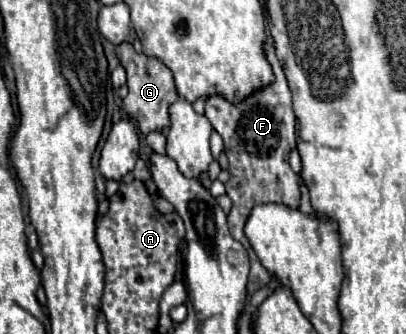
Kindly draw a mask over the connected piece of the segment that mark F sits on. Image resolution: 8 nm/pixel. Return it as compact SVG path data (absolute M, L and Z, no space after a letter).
M267 36L263 44L265 56L273 68L275 80L269 86L263 86L255 92L251 92L245 100L231 104L227 98L213 94L207 98L205 104L205 116L213 124L213 128L221 134L225 142L225 154L229 158L229 182L227 196L233 200L233 208L229 212L229 232L235 240L239 240L251 260L251 272L249 272L249 284L247 290L253 294L255 290L269 284L271 274L263 268L259 260L255 260L255 252L249 248L247 238L243 234L243 226L247 222L247 216L255 204L263 202L277 202L297 208L299 206L299 174L295 174L289 166L289 152L295 148L295 114L291 110L291 90L287 86L287 78L283 74L283 68L275 56L275 46L271 36Z

